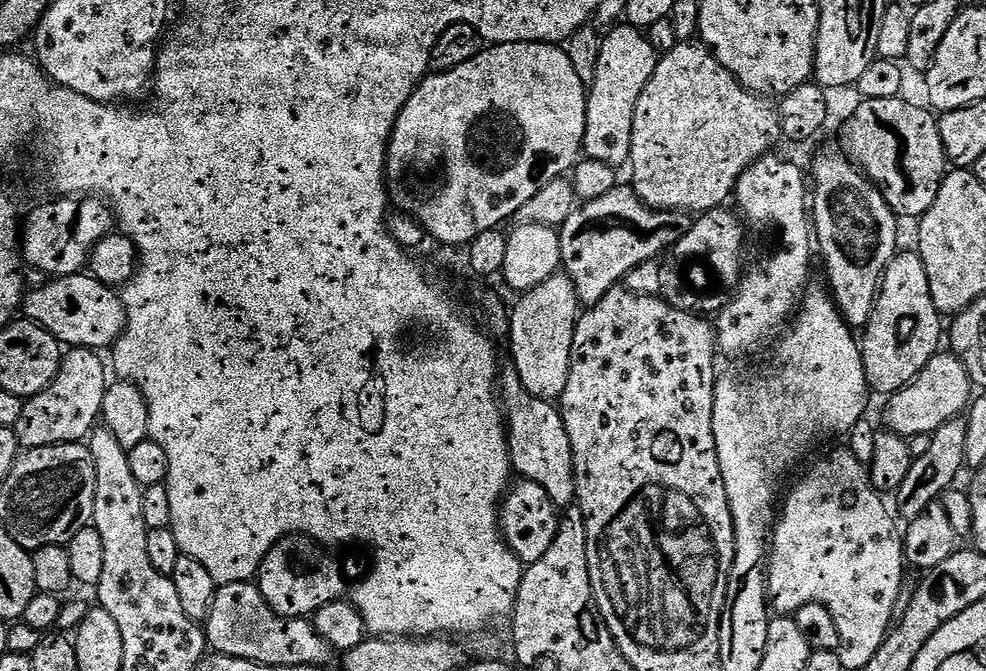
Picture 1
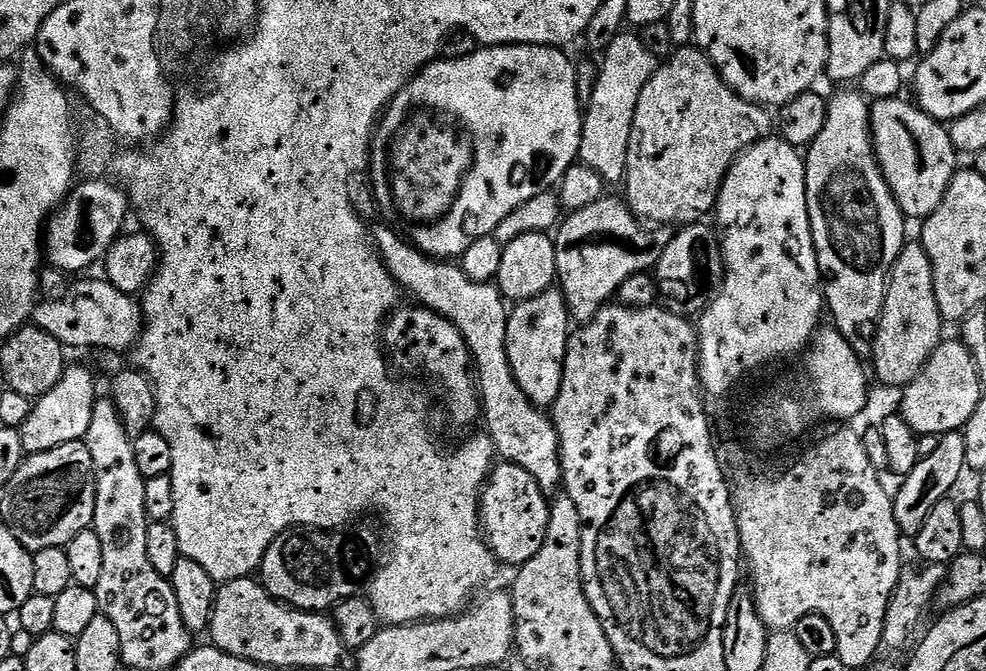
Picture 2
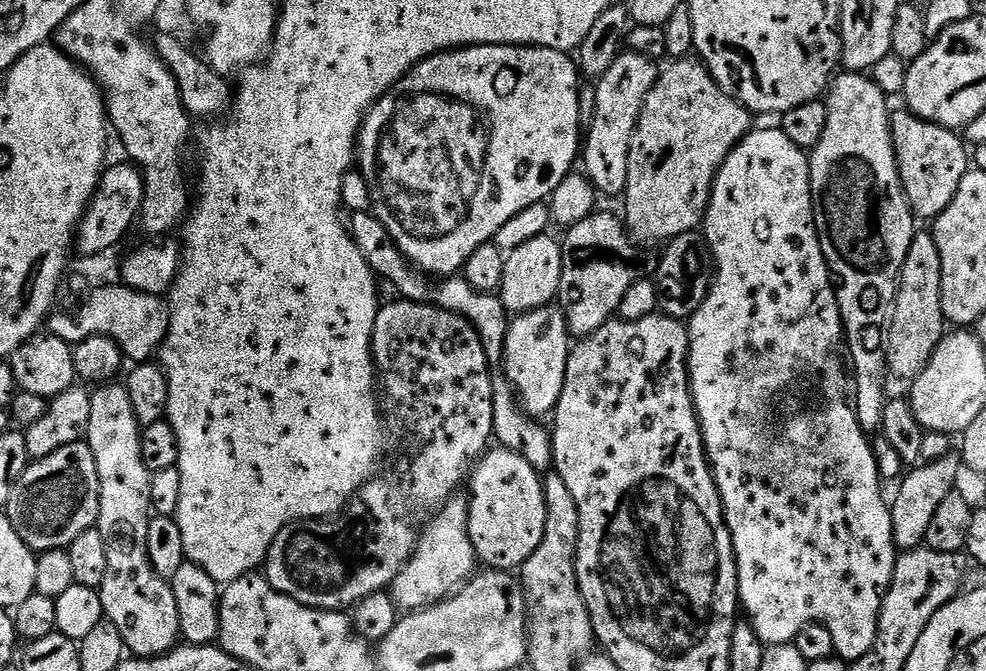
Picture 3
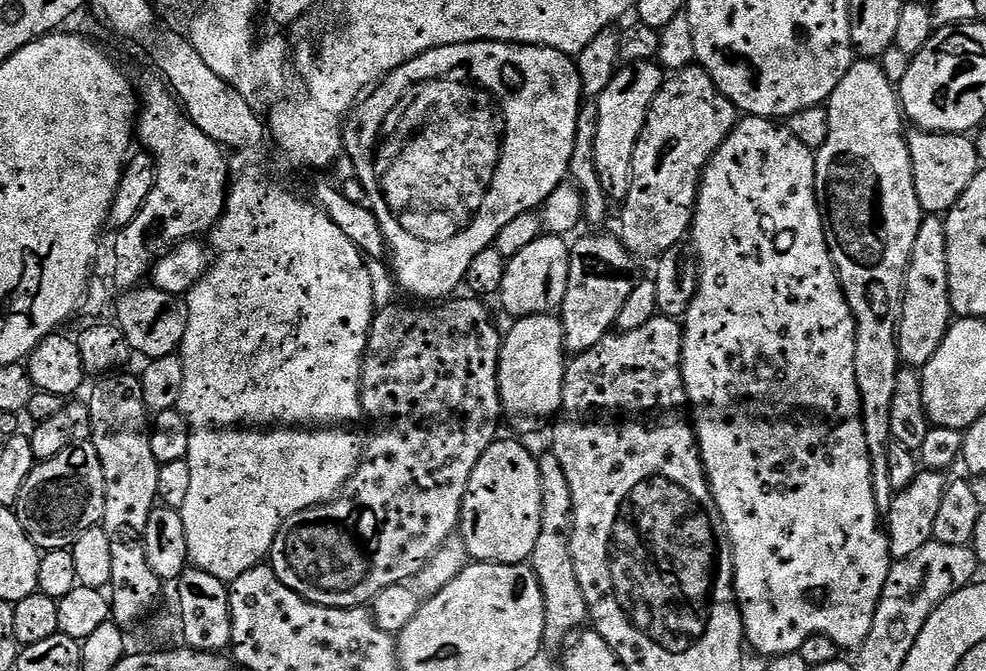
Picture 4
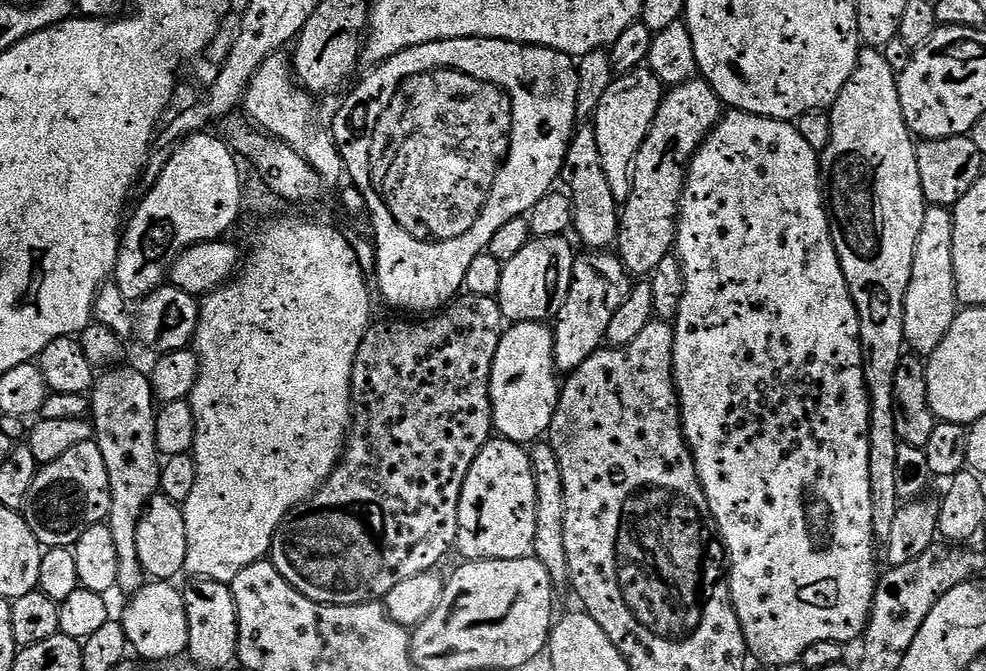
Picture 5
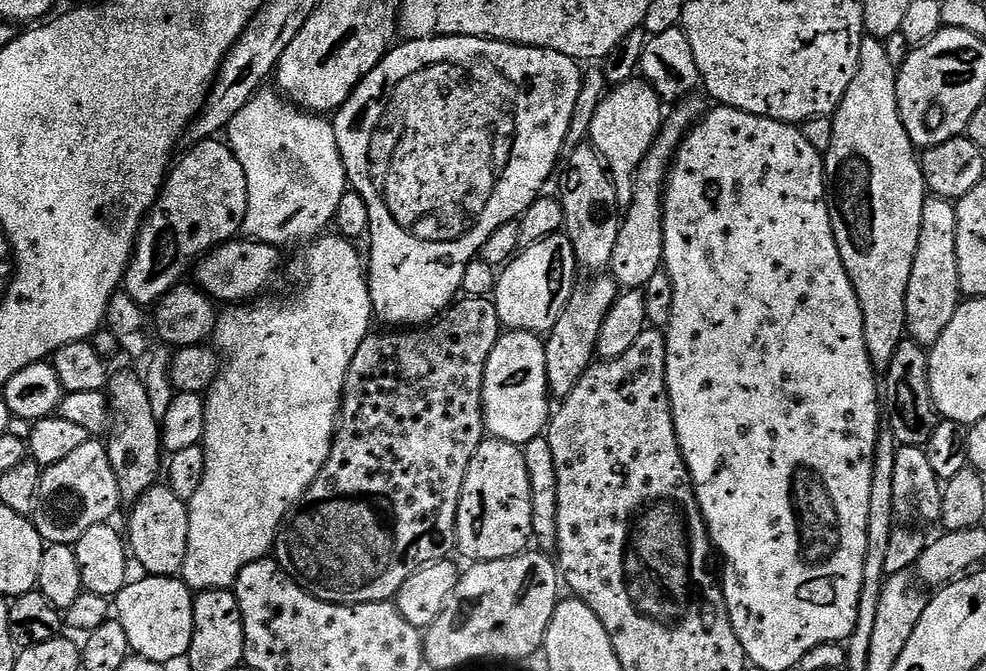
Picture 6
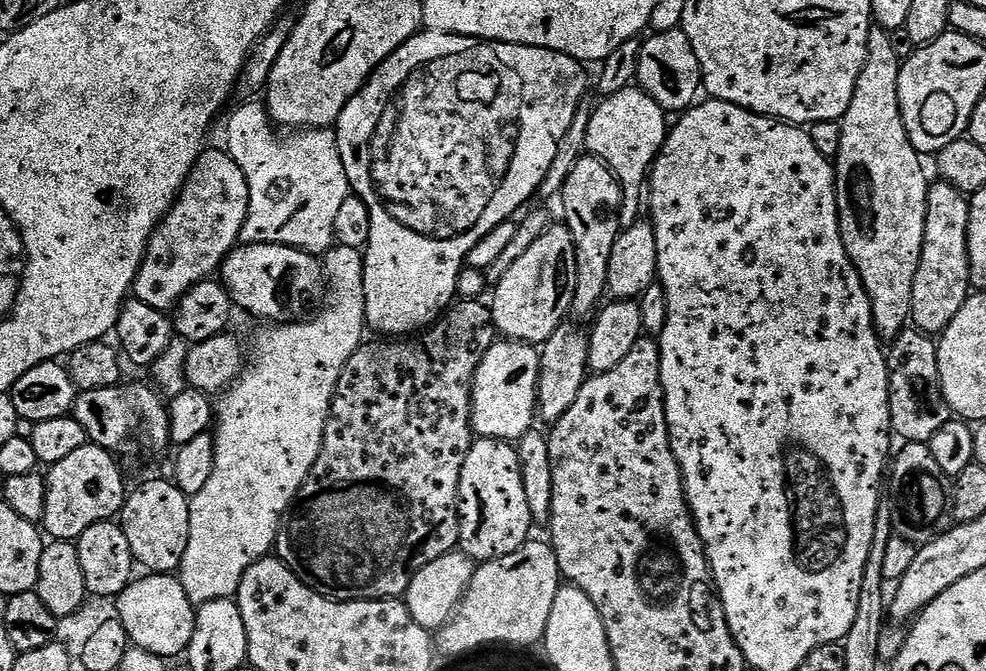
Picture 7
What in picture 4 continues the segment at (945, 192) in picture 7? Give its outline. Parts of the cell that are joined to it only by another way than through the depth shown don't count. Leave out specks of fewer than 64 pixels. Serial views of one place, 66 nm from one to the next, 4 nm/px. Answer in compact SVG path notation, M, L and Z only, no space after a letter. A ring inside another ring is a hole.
M925 215L918 226L918 238L914 238L908 273L904 275L904 299L900 305L896 341L901 361L913 370L923 369L924 364L934 358L938 346L942 346L942 338L948 333L948 325L954 319L948 293L945 234L946 226L939 215Z

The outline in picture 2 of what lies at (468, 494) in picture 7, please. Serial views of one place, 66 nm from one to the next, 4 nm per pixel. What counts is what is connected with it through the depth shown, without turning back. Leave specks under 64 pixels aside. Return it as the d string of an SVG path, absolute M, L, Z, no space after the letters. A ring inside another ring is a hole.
M500 462L493 467L482 493L480 519L484 539L501 565L525 564L542 550L542 542L546 542L549 507L549 497L522 466Z

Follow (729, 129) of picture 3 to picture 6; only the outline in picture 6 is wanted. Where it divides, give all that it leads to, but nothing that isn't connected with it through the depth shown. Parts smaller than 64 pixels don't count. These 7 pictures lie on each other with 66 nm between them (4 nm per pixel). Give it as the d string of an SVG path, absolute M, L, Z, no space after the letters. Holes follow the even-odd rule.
M680 102L671 109L670 115L660 125L660 133L650 146L646 158L642 158L636 171L636 185L630 206L623 213L618 230L618 240L614 244L614 254L610 265L610 275L624 290L640 290L654 274L661 271L664 262L664 186L668 169L680 151L680 144L698 119L698 111L692 102Z

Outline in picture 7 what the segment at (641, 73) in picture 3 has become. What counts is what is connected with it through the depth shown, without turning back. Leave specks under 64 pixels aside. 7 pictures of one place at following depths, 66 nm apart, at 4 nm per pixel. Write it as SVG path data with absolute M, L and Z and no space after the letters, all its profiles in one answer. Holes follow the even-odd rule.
M629 86L622 89L618 94L603 97L599 101L601 104L591 109L589 118L589 129L586 130L585 149L592 156L604 163L609 171L616 176L620 189L623 192L623 204L620 205L621 225L627 226L637 223L636 216L642 212L642 193L646 188L646 181L652 171L652 164L660 154L660 148L664 145L664 139L668 137L670 131L670 120L664 108L654 102L644 93L644 89L639 86Z

